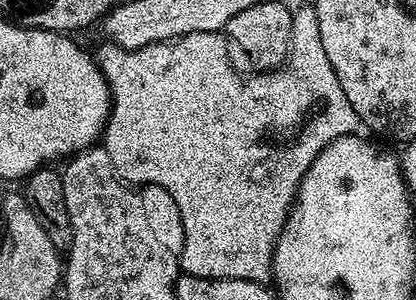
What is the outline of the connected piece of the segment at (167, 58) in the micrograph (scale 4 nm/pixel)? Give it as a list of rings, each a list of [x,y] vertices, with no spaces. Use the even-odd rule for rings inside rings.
[[[314,17],[294,18],[290,26],[290,54],[287,55],[285,63],[277,69],[262,73],[259,79],[251,81],[250,87],[245,87],[241,77],[234,72],[234,67],[230,64],[231,48],[228,46],[227,36],[217,31],[192,33],[179,39],[171,39],[168,43],[153,43],[135,51],[118,47],[109,41],[103,44],[103,47],[96,51],[96,62],[98,68],[104,73],[106,84],[110,86],[110,120],[106,123],[104,146],[118,178],[130,185],[162,187],[172,197],[172,201],[176,201],[184,229],[180,267],[185,274],[205,279],[251,279],[254,283],[265,284],[272,275],[274,248],[278,246],[278,238],[285,228],[286,218],[290,216],[290,209],[298,198],[298,187],[302,184],[302,178],[308,173],[312,161],[316,161],[316,157],[329,143],[345,135],[355,134],[360,127],[357,113],[345,97],[332,64],[324,53],[316,19]],[[213,259],[218,264],[210,267]]]

